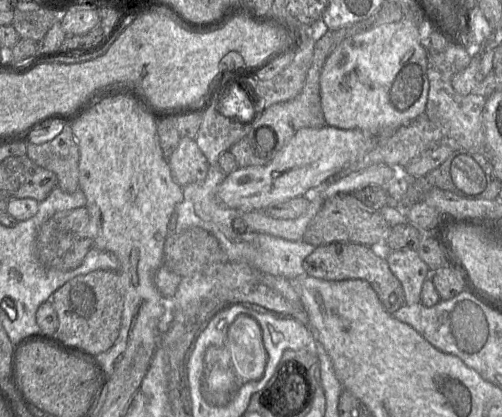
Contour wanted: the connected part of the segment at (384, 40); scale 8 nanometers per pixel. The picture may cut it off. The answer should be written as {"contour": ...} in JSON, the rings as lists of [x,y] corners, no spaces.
{"contour":[[[385,23],[341,41],[327,57],[319,78],[326,125],[378,134],[422,116],[427,103],[427,50],[420,43],[418,24]]]}

